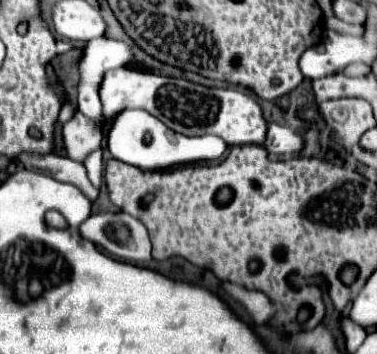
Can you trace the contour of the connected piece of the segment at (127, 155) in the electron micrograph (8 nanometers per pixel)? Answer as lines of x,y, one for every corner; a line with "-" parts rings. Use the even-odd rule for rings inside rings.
131,110
131,112
121,112
119,118
115,118
109,124
107,148
109,148
111,156
121,162
137,166
141,170
159,170
159,168
169,168
175,164
217,160
225,152
227,144
223,144
223,140
219,136
209,136
209,134
197,136
197,138
175,134
161,120
147,114
145,110

